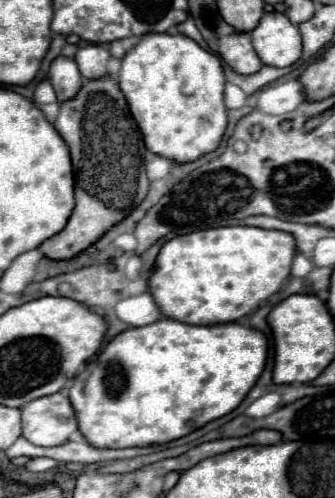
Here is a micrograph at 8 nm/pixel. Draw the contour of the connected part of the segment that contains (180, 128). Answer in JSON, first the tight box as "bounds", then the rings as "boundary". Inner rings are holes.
{"bounds":[118,33,226,163],"boundary":[[[148,33],[140,43],[128,51],[122,59],[118,85],[126,97],[130,113],[138,123],[144,137],[144,145],[150,153],[176,163],[192,163],[198,157],[218,149],[226,131],[226,107],[224,107],[224,69],[214,53],[204,51],[194,39],[186,35]]]}

